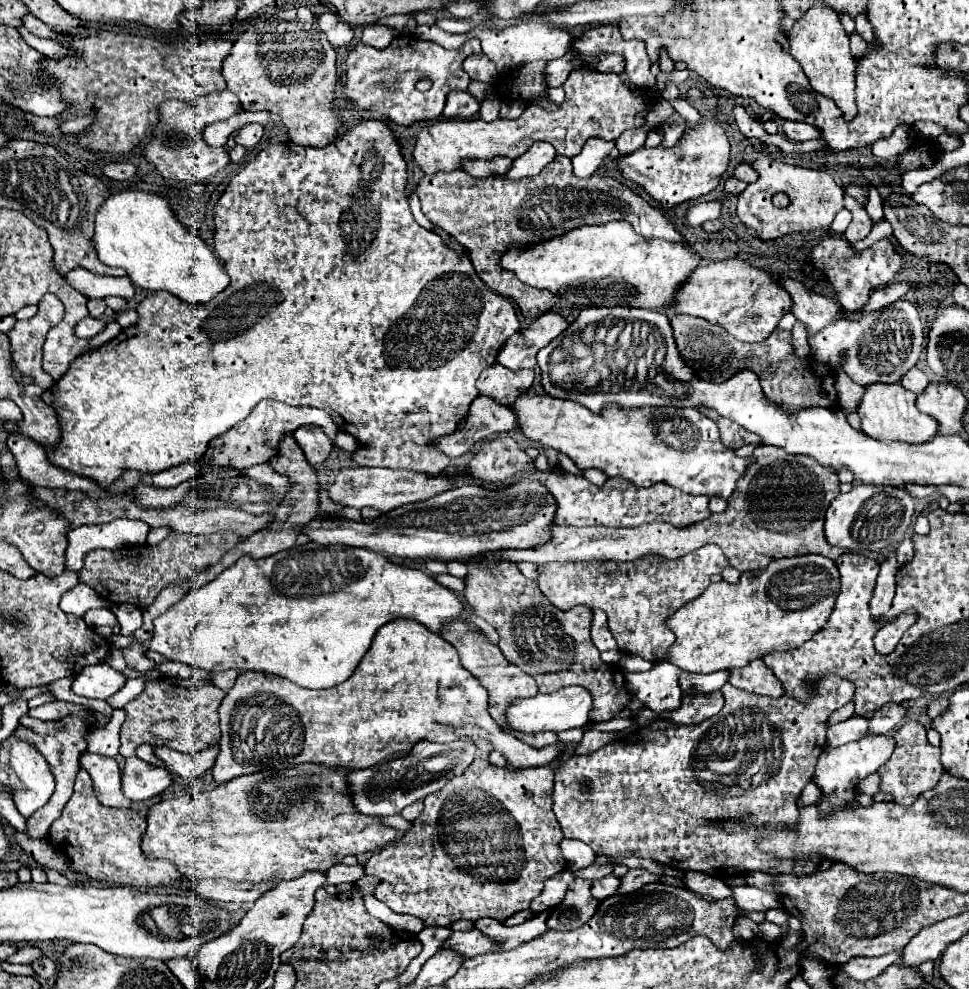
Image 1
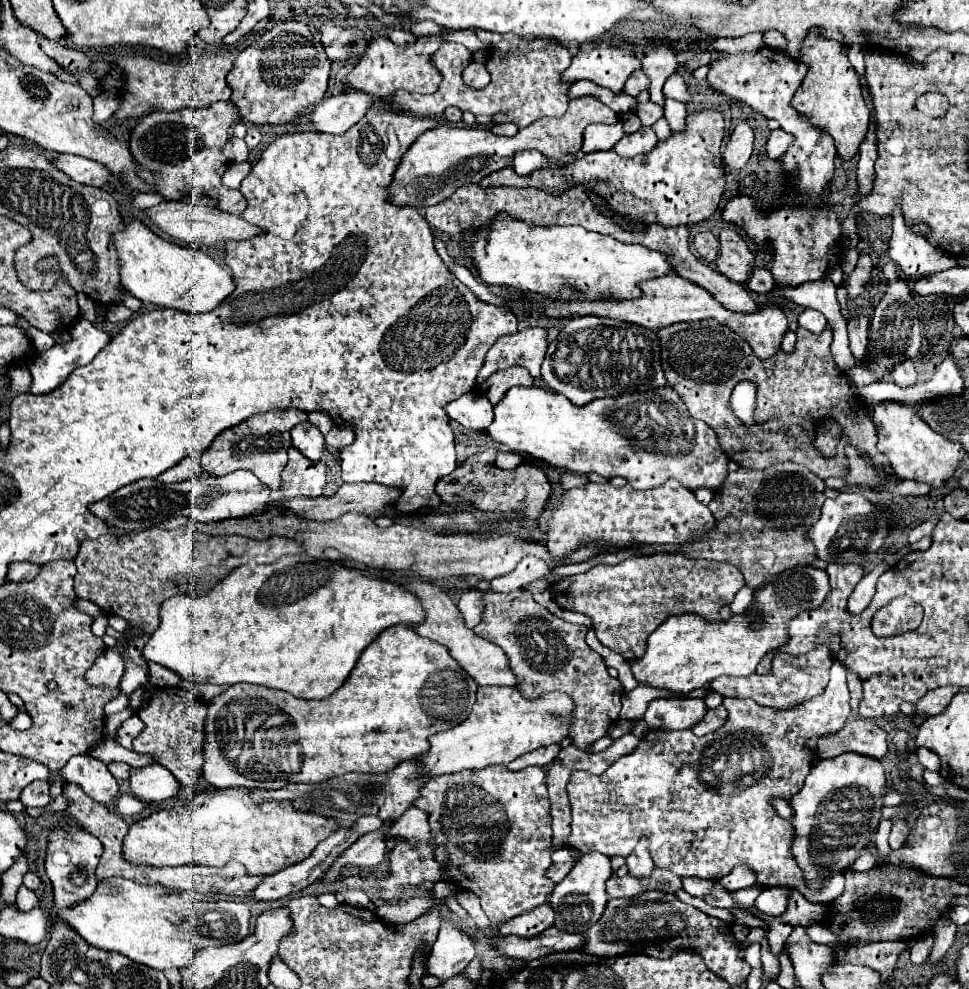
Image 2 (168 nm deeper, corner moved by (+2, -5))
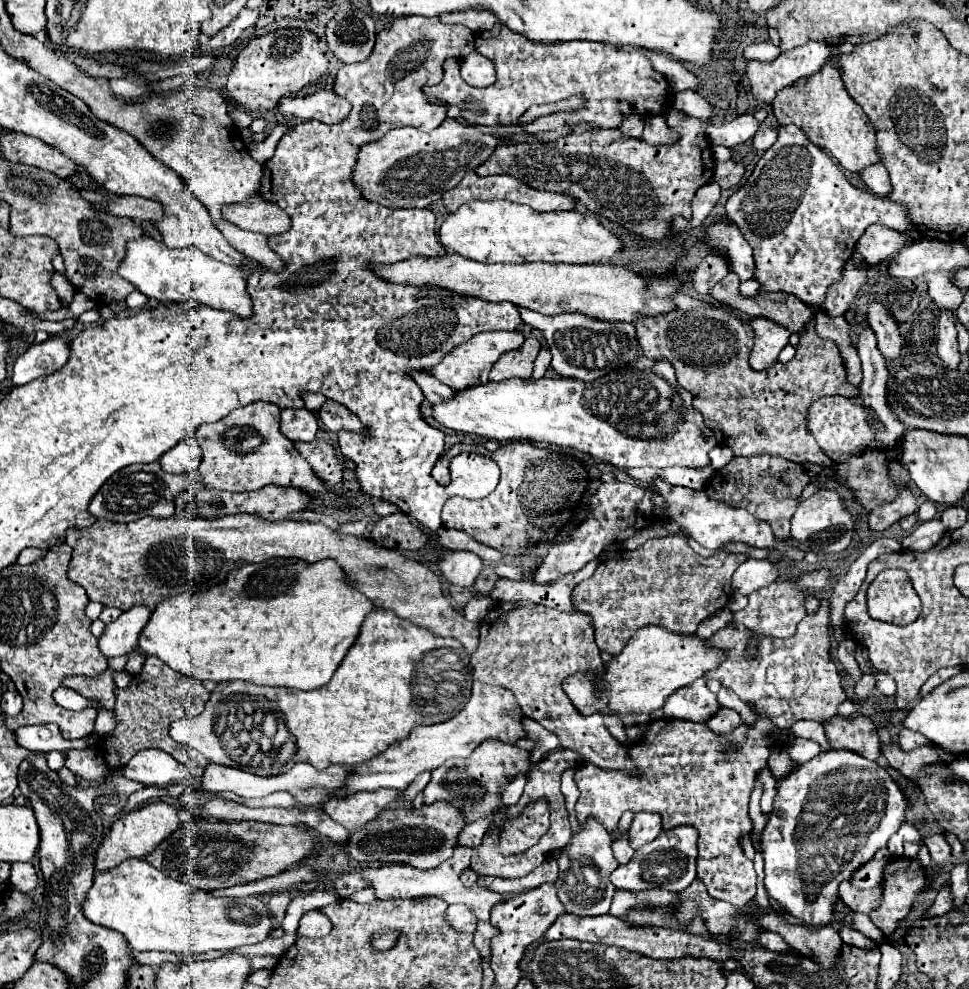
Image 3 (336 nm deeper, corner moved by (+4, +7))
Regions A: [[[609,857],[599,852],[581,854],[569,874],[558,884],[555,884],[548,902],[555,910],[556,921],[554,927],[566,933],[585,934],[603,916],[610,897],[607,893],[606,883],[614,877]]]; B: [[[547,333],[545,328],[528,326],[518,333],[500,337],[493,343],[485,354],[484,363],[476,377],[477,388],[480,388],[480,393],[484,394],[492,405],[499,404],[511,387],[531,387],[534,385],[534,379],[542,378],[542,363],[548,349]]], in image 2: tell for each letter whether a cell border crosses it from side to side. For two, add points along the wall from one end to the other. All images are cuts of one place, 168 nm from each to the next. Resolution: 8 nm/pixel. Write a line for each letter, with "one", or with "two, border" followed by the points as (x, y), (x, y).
A: one
B: two, border (534, 378), (524, 367), (514, 365), (495, 371), (479, 387)

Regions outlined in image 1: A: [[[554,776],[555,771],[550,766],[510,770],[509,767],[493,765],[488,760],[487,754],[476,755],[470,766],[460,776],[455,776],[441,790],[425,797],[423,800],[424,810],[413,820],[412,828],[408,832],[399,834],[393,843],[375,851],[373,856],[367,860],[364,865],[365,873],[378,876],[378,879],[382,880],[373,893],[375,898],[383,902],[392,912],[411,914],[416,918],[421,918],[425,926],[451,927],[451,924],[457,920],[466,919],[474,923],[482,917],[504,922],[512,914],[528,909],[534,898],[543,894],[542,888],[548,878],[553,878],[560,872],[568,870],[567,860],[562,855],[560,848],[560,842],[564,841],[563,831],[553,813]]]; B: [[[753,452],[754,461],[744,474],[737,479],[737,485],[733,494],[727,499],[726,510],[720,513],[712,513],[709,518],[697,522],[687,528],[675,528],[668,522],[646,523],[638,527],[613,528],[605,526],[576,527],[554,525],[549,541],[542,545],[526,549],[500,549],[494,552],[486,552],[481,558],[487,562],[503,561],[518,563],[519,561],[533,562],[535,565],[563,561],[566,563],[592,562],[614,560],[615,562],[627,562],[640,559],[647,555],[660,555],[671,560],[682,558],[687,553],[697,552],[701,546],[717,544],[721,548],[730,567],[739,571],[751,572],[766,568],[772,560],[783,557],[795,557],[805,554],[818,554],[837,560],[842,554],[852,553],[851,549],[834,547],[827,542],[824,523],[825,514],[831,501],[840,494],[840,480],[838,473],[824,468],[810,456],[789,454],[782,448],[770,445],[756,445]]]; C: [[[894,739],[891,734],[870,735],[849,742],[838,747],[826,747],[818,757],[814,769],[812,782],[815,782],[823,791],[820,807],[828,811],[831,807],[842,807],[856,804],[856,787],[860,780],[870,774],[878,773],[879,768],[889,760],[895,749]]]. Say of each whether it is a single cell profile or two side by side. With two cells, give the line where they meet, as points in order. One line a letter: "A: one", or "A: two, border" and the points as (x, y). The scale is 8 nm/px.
A: one
B: one
C: one

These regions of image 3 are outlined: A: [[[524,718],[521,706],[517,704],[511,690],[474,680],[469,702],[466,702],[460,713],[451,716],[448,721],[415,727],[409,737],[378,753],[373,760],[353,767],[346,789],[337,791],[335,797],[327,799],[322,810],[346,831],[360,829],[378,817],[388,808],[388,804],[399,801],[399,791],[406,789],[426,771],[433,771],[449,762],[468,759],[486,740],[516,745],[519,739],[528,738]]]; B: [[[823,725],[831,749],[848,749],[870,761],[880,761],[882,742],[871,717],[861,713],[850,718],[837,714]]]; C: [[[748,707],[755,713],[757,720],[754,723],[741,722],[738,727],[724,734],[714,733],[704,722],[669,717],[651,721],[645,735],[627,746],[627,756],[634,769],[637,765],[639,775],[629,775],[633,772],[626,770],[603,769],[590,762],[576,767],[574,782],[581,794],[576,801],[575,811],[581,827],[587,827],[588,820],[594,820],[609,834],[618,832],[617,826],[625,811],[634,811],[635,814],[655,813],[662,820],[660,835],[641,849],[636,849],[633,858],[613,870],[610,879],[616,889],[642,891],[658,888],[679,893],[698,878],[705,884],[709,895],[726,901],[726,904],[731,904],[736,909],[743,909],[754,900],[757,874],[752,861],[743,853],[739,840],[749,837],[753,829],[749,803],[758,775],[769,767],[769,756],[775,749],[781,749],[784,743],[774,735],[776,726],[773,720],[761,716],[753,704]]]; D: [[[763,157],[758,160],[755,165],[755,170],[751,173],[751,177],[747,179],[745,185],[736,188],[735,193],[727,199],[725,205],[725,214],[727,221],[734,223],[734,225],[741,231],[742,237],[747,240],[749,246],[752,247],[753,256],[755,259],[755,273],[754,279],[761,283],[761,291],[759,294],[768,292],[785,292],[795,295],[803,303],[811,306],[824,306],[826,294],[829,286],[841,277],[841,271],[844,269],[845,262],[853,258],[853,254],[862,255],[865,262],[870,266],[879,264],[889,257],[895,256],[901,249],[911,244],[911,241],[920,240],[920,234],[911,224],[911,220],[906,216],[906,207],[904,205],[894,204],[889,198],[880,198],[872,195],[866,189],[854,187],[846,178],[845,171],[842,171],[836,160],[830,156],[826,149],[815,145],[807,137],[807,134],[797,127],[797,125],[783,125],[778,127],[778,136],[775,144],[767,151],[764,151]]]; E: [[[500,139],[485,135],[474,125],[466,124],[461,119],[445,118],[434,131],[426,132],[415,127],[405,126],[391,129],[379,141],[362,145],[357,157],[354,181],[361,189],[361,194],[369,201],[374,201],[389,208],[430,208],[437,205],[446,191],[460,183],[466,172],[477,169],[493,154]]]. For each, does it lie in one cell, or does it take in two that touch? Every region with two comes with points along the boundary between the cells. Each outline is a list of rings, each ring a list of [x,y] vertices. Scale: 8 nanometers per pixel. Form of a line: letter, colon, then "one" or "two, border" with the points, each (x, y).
A: two, border (398, 791), (395, 788), (382, 787), (335, 797)
B: one
C: two, border (660, 834), (681, 825), (689, 825), (696, 831), (697, 853), (693, 863), (697, 877)
D: two, border (911, 240), (897, 230), (880, 223), (871, 223), (856, 241), (854, 253)
E: one

